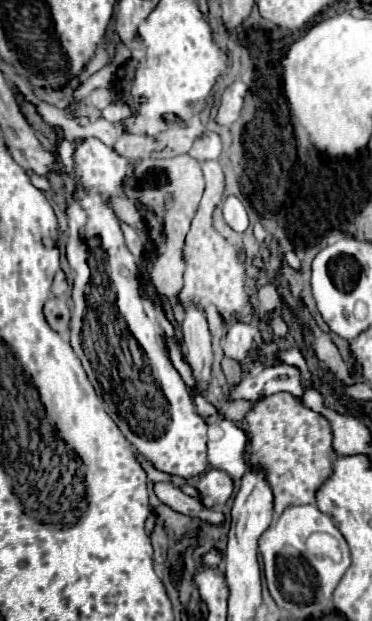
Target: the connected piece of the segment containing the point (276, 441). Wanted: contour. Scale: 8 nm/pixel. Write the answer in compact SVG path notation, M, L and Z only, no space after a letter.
M287 392L261 398L247 414L249 422L249 464L263 468L275 494L275 512L283 513L287 506L315 504L315 490L331 474L331 424L325 416L307 410L301 400Z

